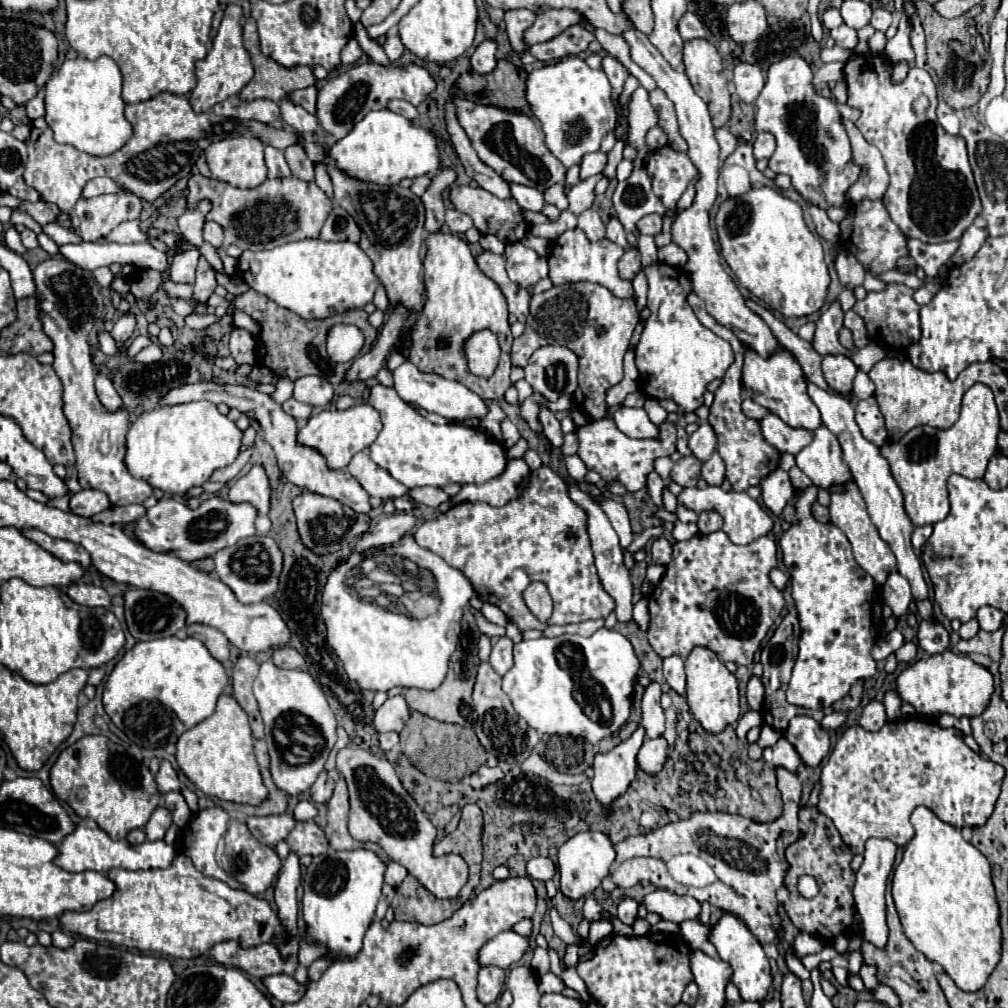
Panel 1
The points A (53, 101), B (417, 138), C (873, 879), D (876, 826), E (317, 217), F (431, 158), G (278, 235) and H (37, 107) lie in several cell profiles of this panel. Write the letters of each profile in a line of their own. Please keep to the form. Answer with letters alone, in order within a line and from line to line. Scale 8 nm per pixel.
A
B F
C
D
E G
H

